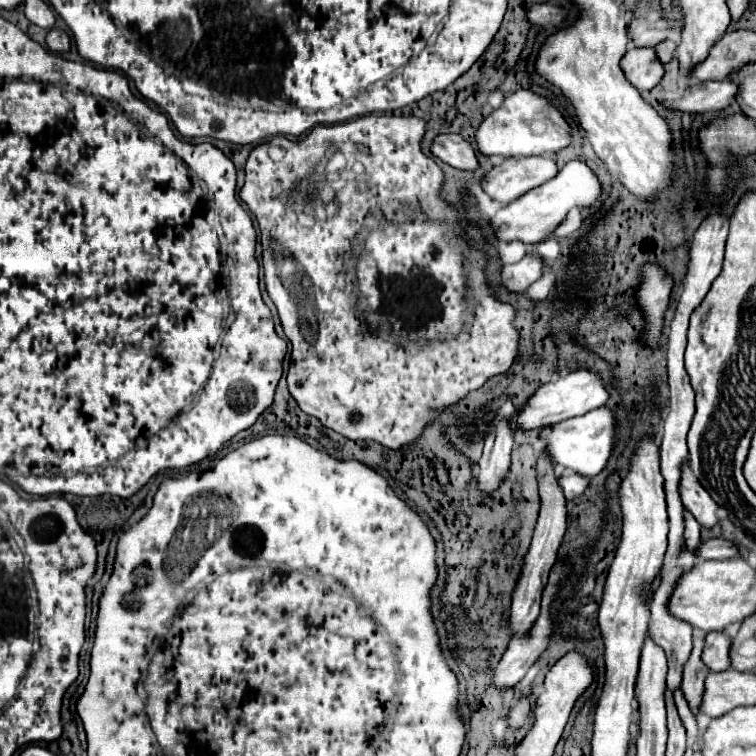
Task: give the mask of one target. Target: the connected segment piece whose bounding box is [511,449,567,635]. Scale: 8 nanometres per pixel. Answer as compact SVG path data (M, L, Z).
M547 449L539 451L539 461L537 467L541 471L545 471L543 475L539 475L539 495L541 495L541 511L539 511L539 519L537 519L537 527L535 527L535 535L529 547L529 553L525 557L523 563L523 571L521 577L517 581L517 587L513 591L513 605L511 605L511 629L513 635L519 631L527 631L541 609L541 591L547 583L547 575L557 559L557 549L561 545L563 533L565 533L565 523L567 523L567 507L565 507L565 495L563 489L559 487L559 477L561 473L555 471L555 463L553 459L547 455Z

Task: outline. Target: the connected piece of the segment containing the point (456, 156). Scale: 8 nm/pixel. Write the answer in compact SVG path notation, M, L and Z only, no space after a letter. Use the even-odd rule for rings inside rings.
M439 135L431 145L431 153L451 167L475 171L479 167L477 151L461 135Z

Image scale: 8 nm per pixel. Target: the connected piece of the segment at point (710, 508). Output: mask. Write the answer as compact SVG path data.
M683 467L683 479L679 485L681 491L681 501L685 509L697 519L701 527L715 527L717 519L717 503L709 497L709 493L701 487L701 483L691 475L689 467Z

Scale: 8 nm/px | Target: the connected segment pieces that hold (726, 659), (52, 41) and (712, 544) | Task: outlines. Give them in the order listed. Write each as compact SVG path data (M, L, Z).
M719 631L707 633L703 661L711 671L725 671L731 667L731 657L729 657L731 643L733 639L725 633L719 633Z
M51 29L47 33L47 45L55 53L67 53L71 49L71 37L61 29Z
M709 539L701 543L697 555L701 559L735 559L739 557L739 549L729 539Z

